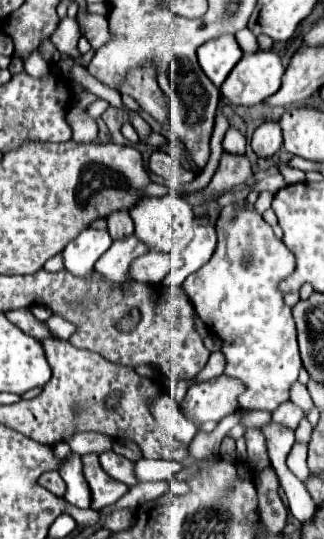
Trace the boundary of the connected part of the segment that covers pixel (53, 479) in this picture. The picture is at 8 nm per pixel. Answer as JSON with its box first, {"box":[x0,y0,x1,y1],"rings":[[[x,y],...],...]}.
{"box":[38,471,66,497],"rings":[[[46,471],[46,473],[40,477],[38,483],[40,483],[42,487],[46,487],[48,491],[52,491],[54,495],[58,495],[58,497],[62,497],[64,491],[66,491],[66,485],[64,485],[62,477],[58,475],[58,471]]]}

